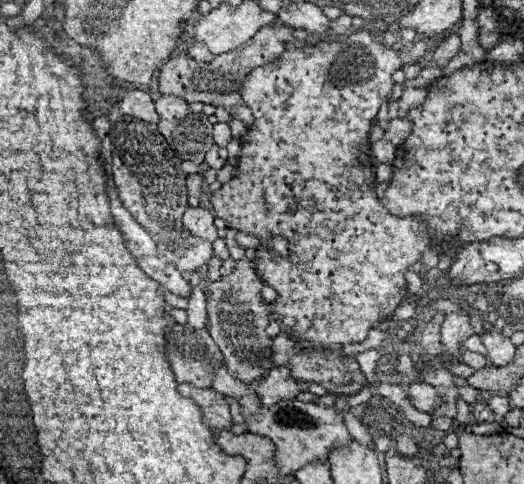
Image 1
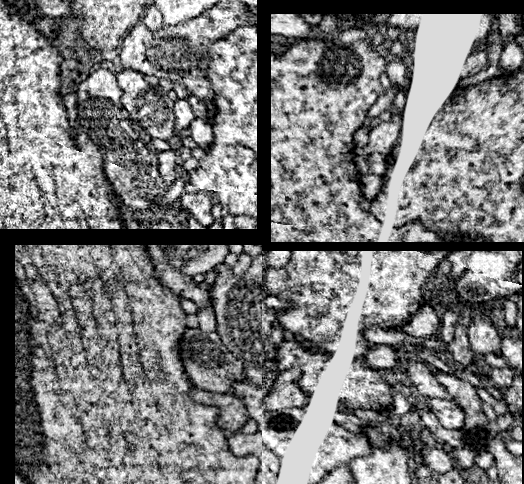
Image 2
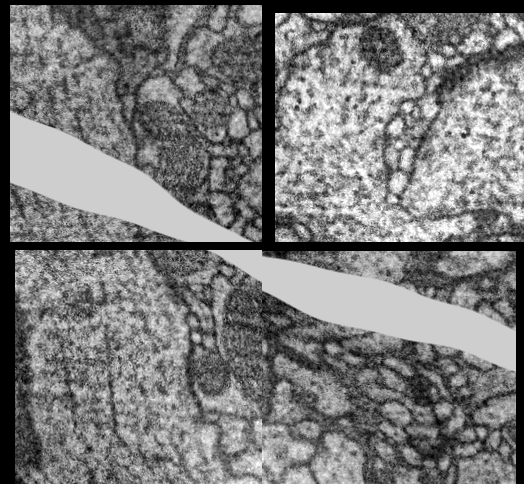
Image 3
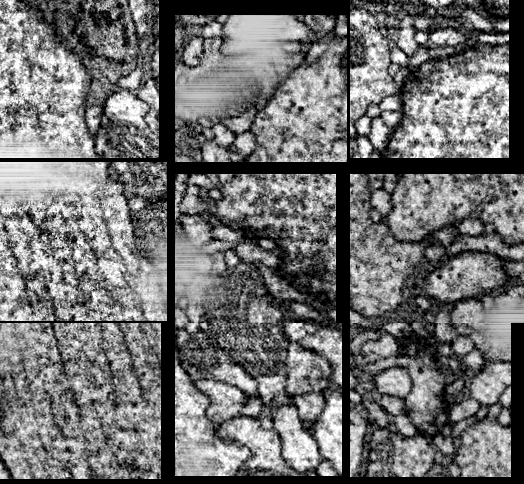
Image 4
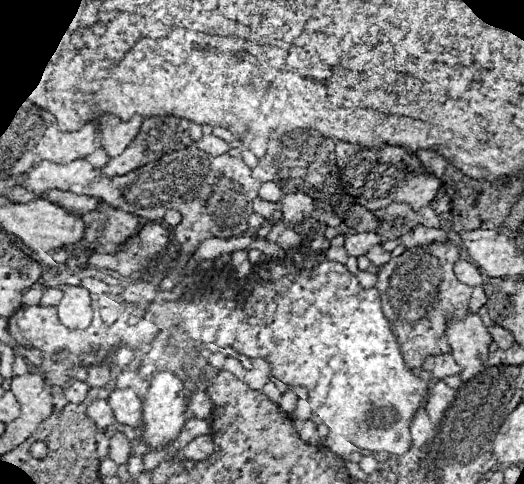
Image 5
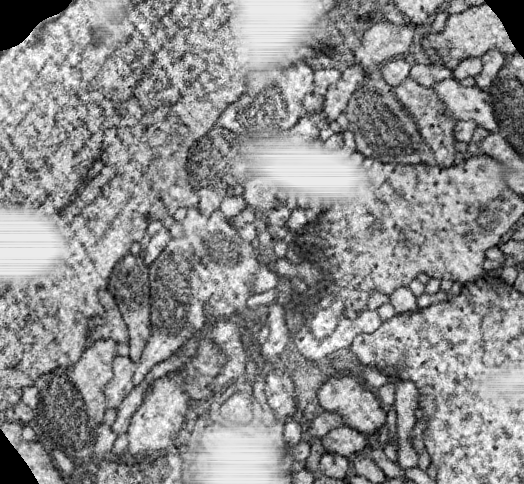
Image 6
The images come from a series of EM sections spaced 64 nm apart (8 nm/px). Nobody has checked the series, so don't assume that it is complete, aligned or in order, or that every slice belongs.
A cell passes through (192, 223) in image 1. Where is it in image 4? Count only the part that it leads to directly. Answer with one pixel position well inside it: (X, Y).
(199, 232)

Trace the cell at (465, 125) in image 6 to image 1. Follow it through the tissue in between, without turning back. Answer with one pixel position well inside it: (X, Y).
(299, 16)

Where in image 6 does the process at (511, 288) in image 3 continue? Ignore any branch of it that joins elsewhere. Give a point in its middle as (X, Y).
(369, 469)

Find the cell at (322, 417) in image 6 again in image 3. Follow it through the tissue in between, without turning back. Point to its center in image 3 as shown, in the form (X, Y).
(424, 353)

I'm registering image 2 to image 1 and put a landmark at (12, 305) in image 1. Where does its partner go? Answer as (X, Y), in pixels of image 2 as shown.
(25, 307)

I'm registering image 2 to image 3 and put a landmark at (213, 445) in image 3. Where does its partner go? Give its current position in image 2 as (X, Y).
(216, 422)

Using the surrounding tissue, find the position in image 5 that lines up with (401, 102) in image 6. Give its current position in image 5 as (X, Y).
(441, 295)

